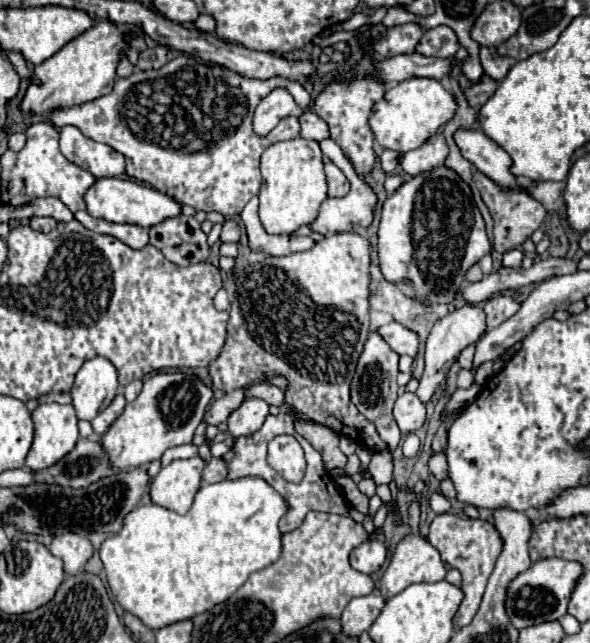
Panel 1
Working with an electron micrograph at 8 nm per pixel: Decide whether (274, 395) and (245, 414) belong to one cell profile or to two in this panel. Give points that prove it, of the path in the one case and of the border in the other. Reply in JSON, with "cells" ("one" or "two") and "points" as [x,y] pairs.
{"cells":"two","points":[[246,397],[261,398],[261,400],[265,400],[265,402],[267,402],[267,404],[270,405]]}

